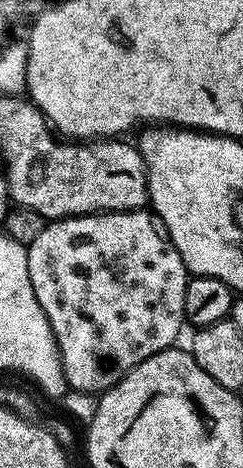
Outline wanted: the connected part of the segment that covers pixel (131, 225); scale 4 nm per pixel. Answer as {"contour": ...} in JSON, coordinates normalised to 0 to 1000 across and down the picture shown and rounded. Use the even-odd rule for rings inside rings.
{"contour":[[[498,451],[490,455],[358,455],[350,464],[255,464],[243,468],[214,468],[193,474],[173,494],[173,502],[156,502],[156,511],[140,511],[140,519],[123,519],[111,528],[115,536],[115,577],[123,579],[123,605],[140,613],[140,630],[156,639],[156,647],[173,656],[173,665],[189,673],[189,682],[206,690],[206,699],[222,707],[230,718],[230,739],[247,752],[247,765],[255,767],[255,784],[263,786],[263,799],[280,812],[284,833],[321,840],[374,840],[383,844],[407,844],[428,838],[432,831],[449,831],[457,823],[477,823],[543,786],[568,776],[584,776],[601,767],[617,767],[617,759],[634,759],[650,750],[671,746],[704,746],[728,735],[724,718],[741,712],[741,701],[761,701],[765,688],[757,684],[757,658],[765,656],[765,613],[774,611],[778,581],[765,568],[749,562],[749,545],[733,545],[733,536],[712,528],[704,515],[667,496],[663,483],[650,479],[646,466],[609,451]]]}

